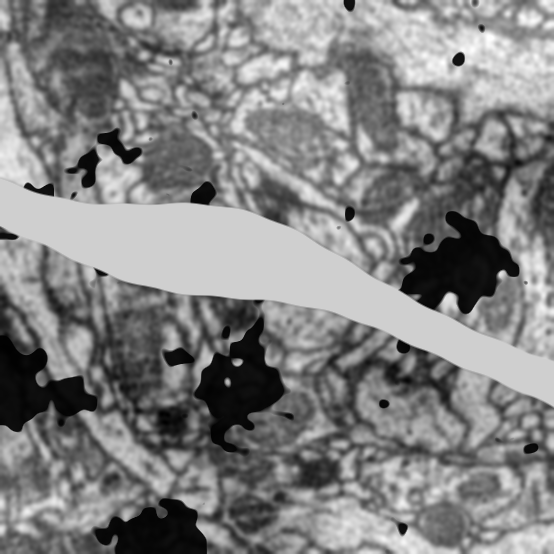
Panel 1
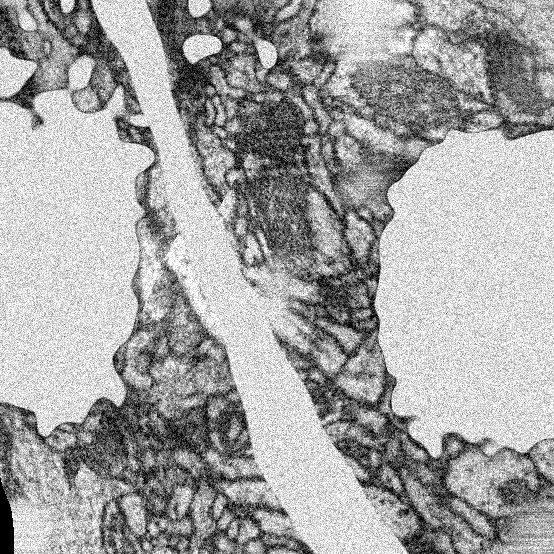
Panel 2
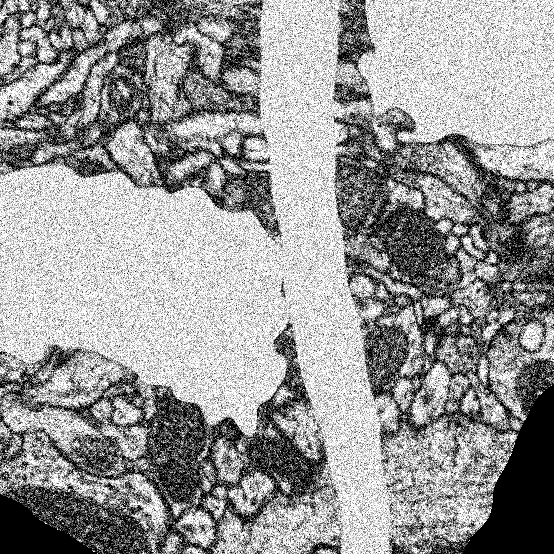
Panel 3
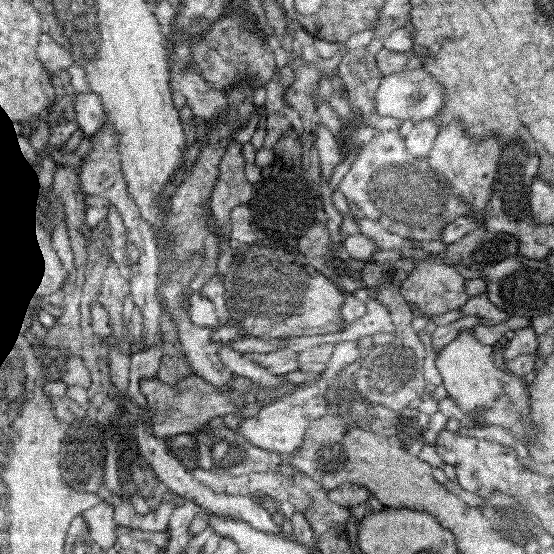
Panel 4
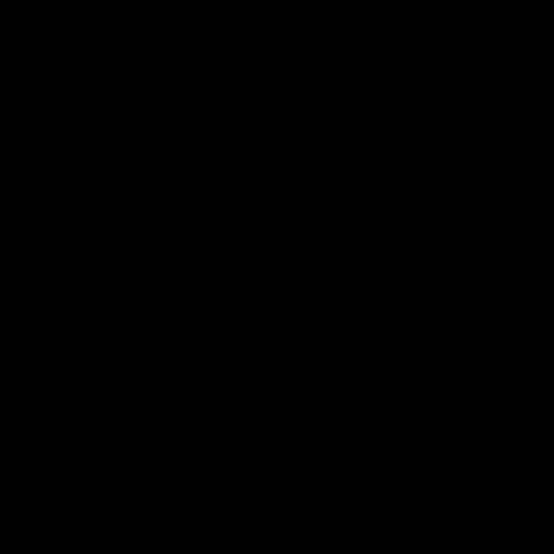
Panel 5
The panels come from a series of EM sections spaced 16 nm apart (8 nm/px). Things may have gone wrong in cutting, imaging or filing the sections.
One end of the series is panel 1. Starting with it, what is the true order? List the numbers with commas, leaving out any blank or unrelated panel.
1, 2, 3, 4

